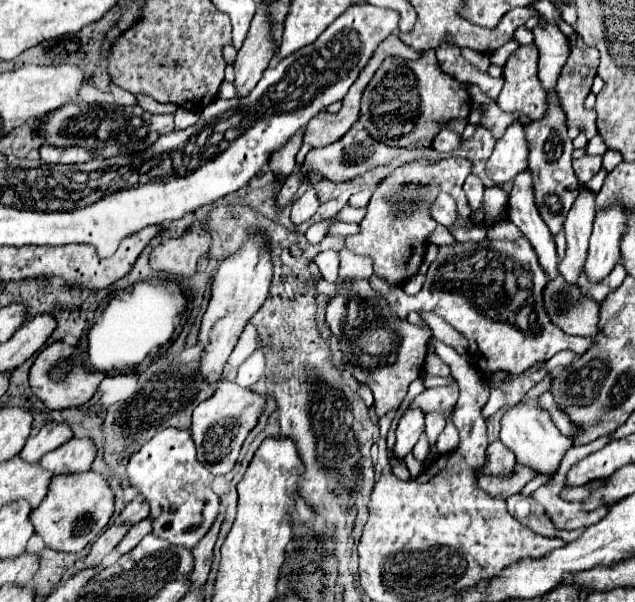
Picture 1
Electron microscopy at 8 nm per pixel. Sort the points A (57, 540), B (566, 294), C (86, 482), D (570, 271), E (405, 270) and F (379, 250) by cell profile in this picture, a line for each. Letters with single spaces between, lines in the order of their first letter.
A C
B
D
E F

